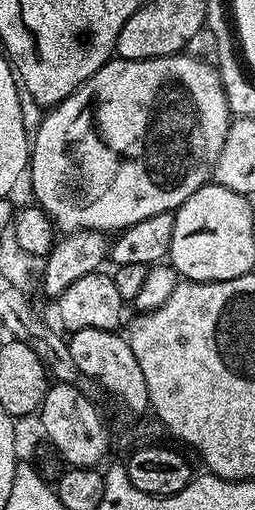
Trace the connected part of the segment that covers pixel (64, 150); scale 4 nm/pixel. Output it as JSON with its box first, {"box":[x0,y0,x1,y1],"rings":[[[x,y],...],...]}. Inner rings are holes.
{"box":[28,52,231,235],"rings":[[[189,52],[168,54],[162,58],[147,60],[127,60],[114,57],[106,66],[99,68],[95,76],[91,76],[67,100],[52,107],[49,114],[31,134],[31,153],[29,155],[28,177],[33,177],[33,194],[36,205],[44,210],[45,215],[53,222],[54,227],[62,235],[74,234],[80,230],[100,230],[102,232],[120,232],[129,226],[139,224],[139,220],[147,220],[147,216],[159,216],[175,212],[200,186],[212,179],[213,165],[219,160],[219,152],[223,148],[223,140],[227,140],[231,113],[224,96],[218,69],[212,61],[204,62],[201,58],[192,58]]]}

